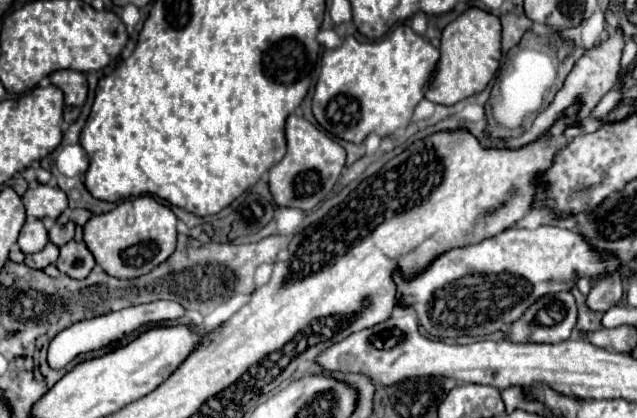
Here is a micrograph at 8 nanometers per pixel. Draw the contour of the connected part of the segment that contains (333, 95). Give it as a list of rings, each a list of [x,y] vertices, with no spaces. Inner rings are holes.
[[[408,23],[398,25],[380,41],[360,43],[354,37],[346,37],[338,49],[324,51],[322,55],[322,71],[320,71],[314,99],[312,99],[314,117],[330,135],[352,141],[352,143],[362,143],[370,133],[376,133],[380,137],[392,135],[398,129],[408,127],[414,107],[424,97],[428,79],[438,59],[440,59],[440,51],[428,39],[414,33]]]

